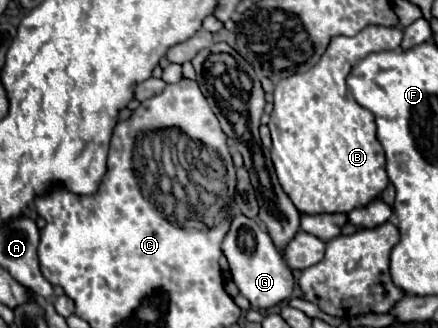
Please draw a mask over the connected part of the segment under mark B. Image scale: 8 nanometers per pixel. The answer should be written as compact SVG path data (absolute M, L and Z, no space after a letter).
M368 25L354 37L334 37L322 55L322 59L306 73L296 73L276 83L274 87L274 111L270 113L272 131L272 163L278 181L286 195L292 199L296 209L304 215L320 213L350 213L352 209L368 205L376 199L388 185L386 175L386 155L376 137L374 115L356 103L352 97L346 77L352 73L360 59L366 59L376 51L396 51L400 49L402 29Z

